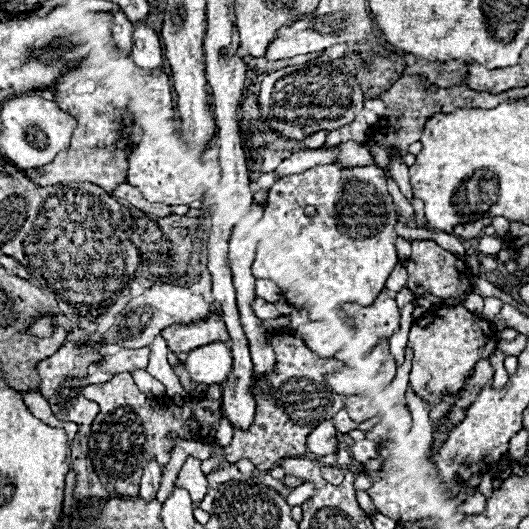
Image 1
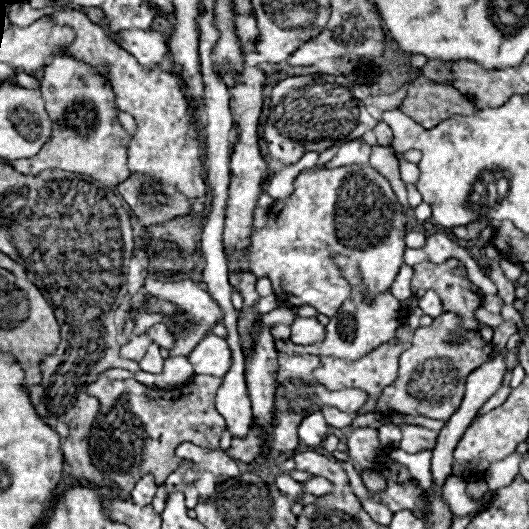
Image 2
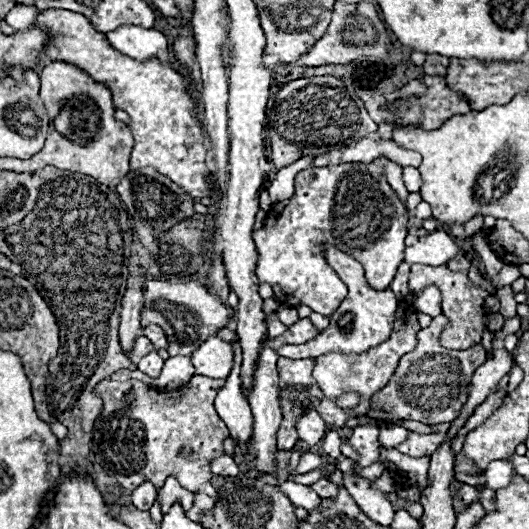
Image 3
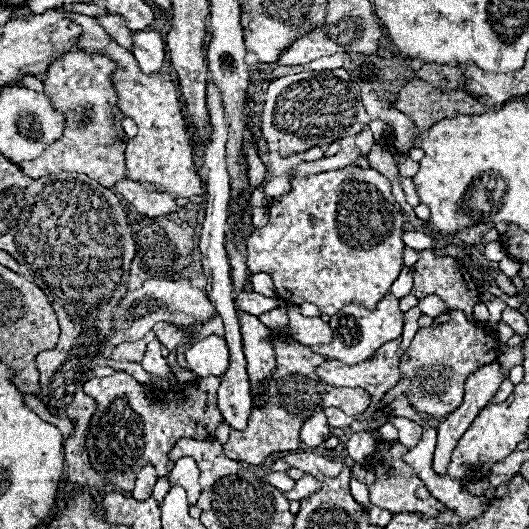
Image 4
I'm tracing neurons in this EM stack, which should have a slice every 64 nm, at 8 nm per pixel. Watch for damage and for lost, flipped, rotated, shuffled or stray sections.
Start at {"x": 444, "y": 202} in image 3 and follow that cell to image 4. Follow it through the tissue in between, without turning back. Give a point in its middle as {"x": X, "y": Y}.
{"x": 528, "y": 166}

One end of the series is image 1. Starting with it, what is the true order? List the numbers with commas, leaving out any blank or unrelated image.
1, 4, 2, 3

